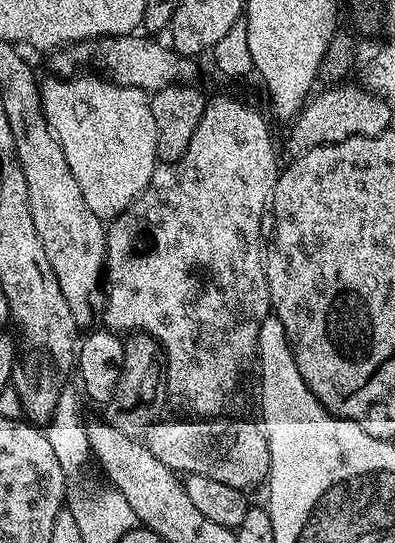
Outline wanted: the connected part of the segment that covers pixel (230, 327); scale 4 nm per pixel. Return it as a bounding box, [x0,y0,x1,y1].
[101,96,281,418]

